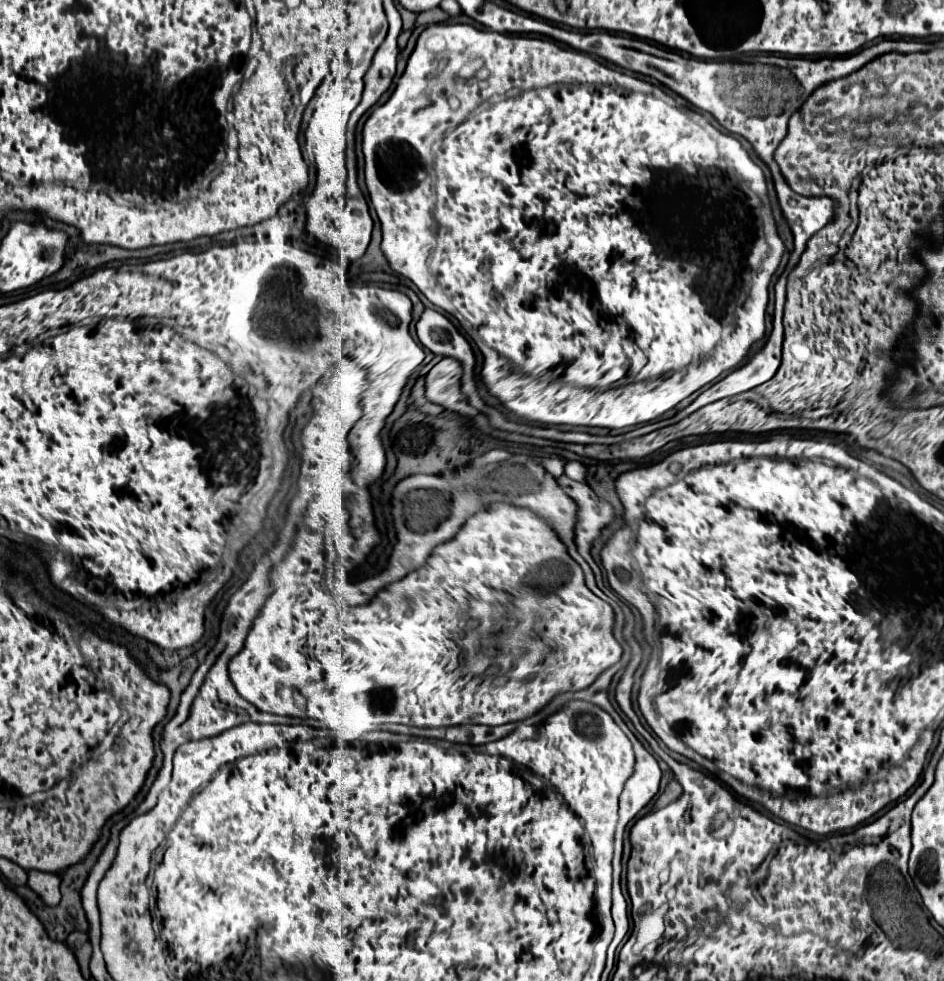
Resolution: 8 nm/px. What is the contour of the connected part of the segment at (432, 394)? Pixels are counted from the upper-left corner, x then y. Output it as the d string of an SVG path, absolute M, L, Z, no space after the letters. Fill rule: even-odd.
M454 358L440 360L426 376L426 398L444 408L452 408L460 414L472 412L474 408L464 404L466 398L460 390L460 378L462 378L462 366L458 360Z

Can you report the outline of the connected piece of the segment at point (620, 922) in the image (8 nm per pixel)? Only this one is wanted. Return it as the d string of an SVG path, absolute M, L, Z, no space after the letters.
M624 898L614 900L614 906L612 906L612 918L614 918L614 924L616 924L616 936L614 940L620 942L624 938L624 934L628 932L628 912L626 912L626 902Z

